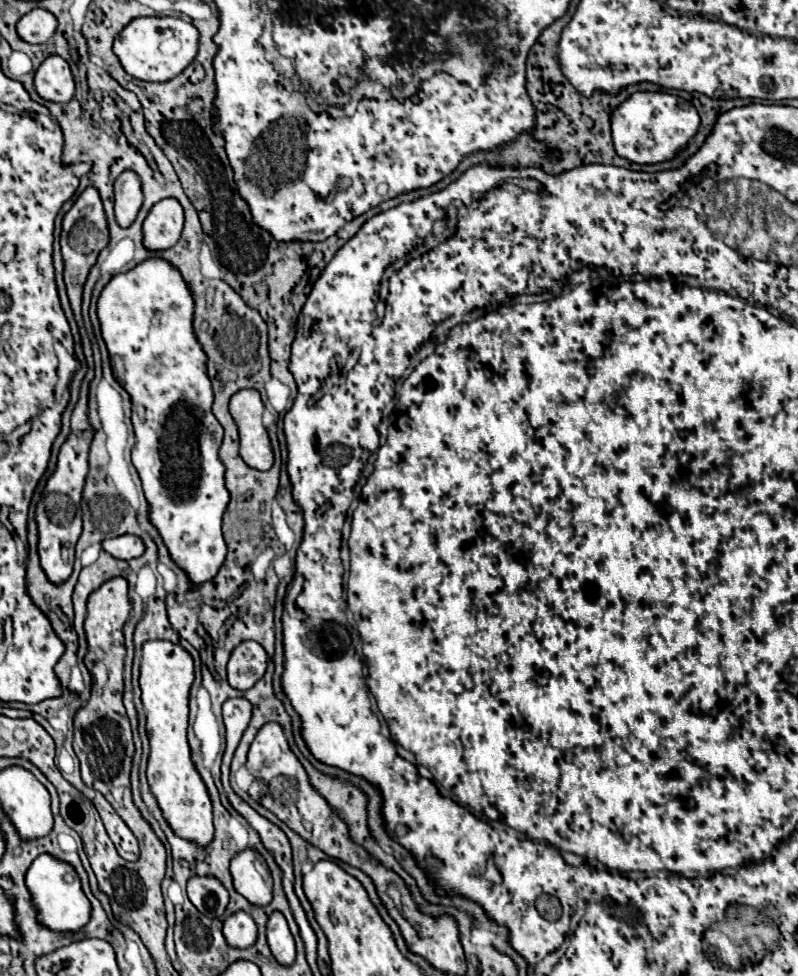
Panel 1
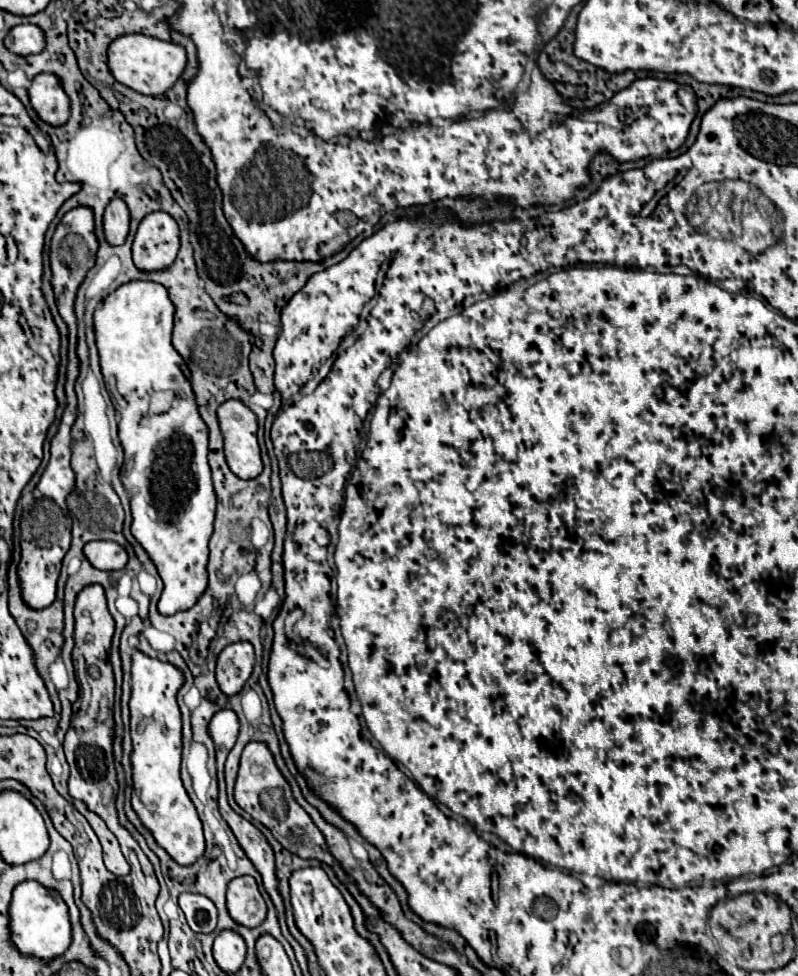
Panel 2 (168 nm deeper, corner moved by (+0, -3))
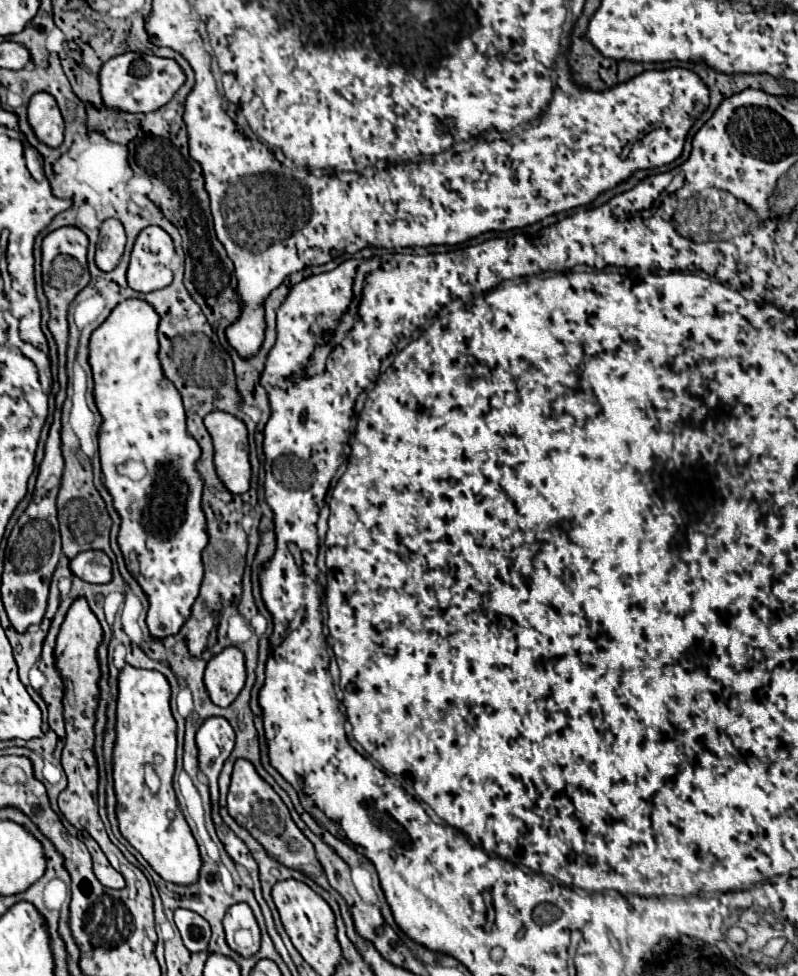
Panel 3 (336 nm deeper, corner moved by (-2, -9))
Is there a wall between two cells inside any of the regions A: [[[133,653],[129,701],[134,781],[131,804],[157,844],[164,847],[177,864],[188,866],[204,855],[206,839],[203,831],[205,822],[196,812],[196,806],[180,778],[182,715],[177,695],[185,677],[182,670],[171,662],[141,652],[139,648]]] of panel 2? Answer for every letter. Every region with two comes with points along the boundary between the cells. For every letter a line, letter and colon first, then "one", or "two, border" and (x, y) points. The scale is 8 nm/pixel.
A: one

